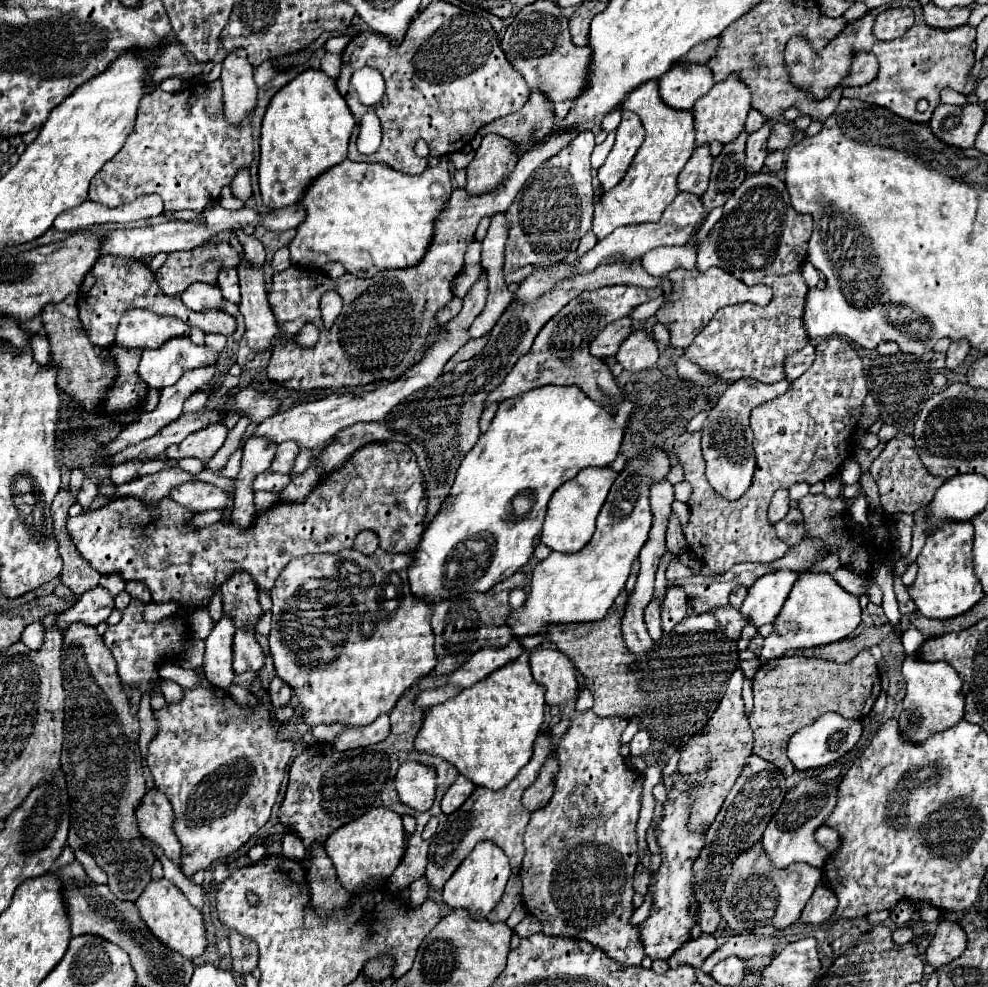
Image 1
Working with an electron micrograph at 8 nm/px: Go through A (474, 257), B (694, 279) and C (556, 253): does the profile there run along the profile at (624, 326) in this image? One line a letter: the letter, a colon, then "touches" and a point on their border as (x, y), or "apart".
A: apart
B: apart
C: apart

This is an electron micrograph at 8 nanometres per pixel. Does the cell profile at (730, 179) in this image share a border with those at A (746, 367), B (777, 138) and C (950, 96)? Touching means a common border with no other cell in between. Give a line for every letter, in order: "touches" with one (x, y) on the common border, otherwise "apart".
A: touches (734, 190)
B: apart
C: apart

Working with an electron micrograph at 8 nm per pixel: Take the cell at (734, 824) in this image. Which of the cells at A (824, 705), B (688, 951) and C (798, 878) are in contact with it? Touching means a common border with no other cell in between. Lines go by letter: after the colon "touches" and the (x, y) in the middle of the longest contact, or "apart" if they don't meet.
A: touches (771, 763)
B: touches (709, 933)
C: touches (729, 877)

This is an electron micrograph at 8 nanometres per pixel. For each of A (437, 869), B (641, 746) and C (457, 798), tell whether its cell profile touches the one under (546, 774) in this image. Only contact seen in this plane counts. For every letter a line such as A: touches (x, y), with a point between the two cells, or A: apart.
A: touches (530, 785)
B: apart
C: apart

